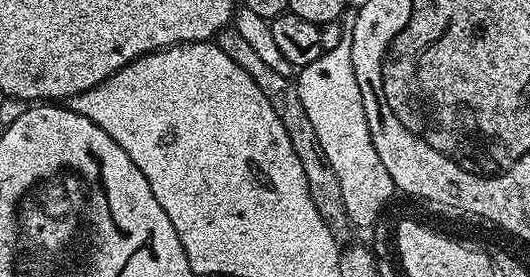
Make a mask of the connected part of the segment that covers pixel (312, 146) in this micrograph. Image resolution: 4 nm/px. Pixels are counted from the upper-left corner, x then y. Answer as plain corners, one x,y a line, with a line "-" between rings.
227,27
218,32
216,43
240,71
248,71
252,79
264,91
264,99
272,103
272,111
280,118
284,131
288,131
288,140
292,143
292,151
300,158
300,167
304,171
304,179
308,179
308,195
312,195
312,203
316,211
320,211
320,219
332,231
332,235
340,243
351,240
352,218
344,207
344,191
340,187
340,179
336,171
332,171
332,163
328,155
324,155
324,147
320,147
320,139
316,139
316,131
312,127
312,119
308,119
308,111
304,111
304,102
300,100
300,91
293,80
290,81
282,73
277,73
264,58
258,54
258,49
235,27

